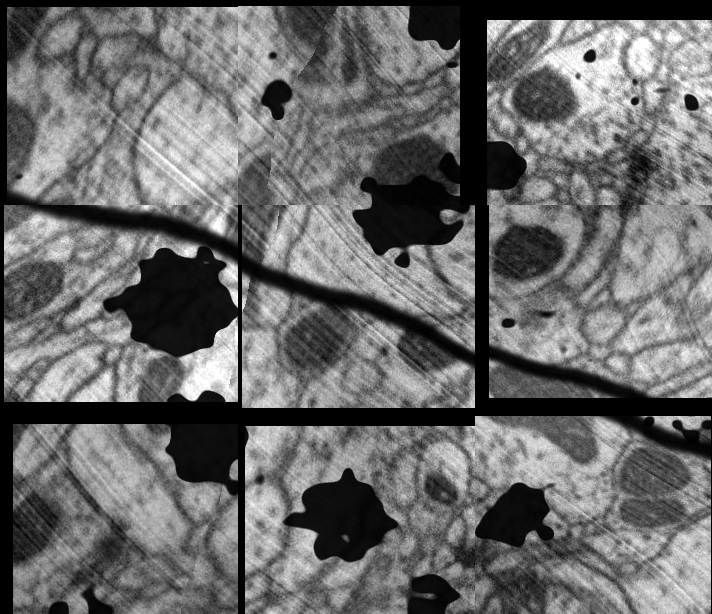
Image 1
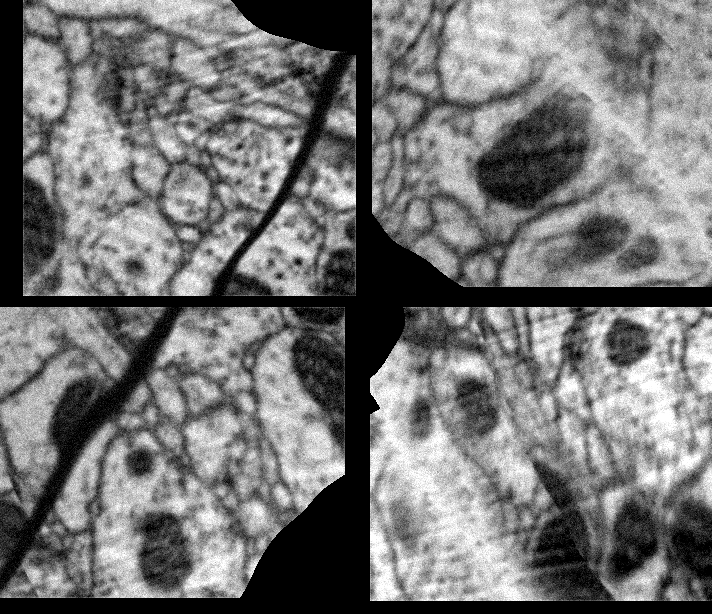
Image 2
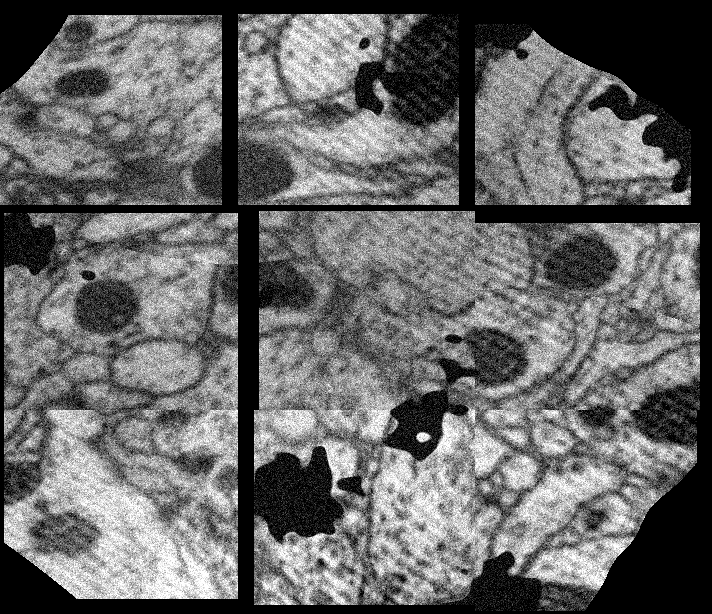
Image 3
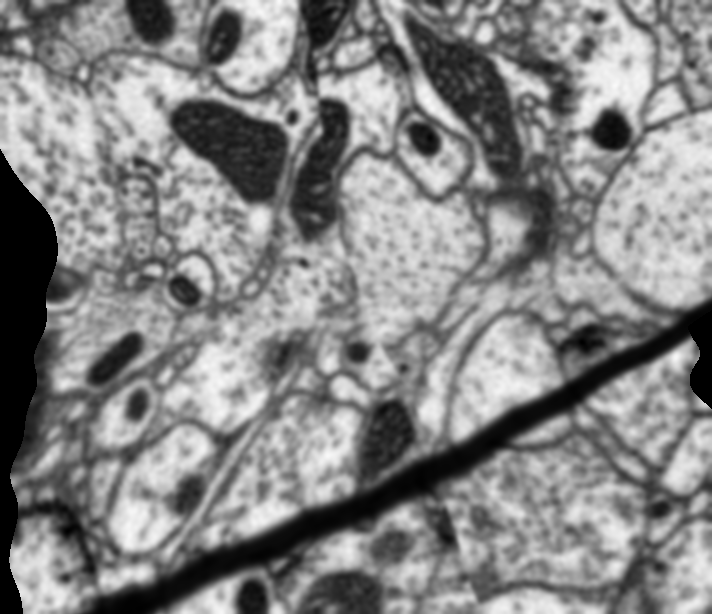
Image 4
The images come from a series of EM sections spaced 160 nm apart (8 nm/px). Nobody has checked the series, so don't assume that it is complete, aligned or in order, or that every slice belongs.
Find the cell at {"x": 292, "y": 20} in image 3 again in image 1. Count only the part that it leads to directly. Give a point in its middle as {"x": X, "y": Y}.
{"x": 185, "y": 151}

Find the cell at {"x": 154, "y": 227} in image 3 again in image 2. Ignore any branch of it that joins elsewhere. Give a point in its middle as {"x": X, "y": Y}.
{"x": 551, "y": 316}

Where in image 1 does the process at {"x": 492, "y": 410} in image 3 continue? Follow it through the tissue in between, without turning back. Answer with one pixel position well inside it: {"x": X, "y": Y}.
{"x": 604, "y": 325}

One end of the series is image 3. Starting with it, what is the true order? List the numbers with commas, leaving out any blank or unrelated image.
3, 2, 1, 4

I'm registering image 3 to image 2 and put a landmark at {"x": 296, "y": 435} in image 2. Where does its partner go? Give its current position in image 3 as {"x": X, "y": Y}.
{"x": 606, "y": 562}

